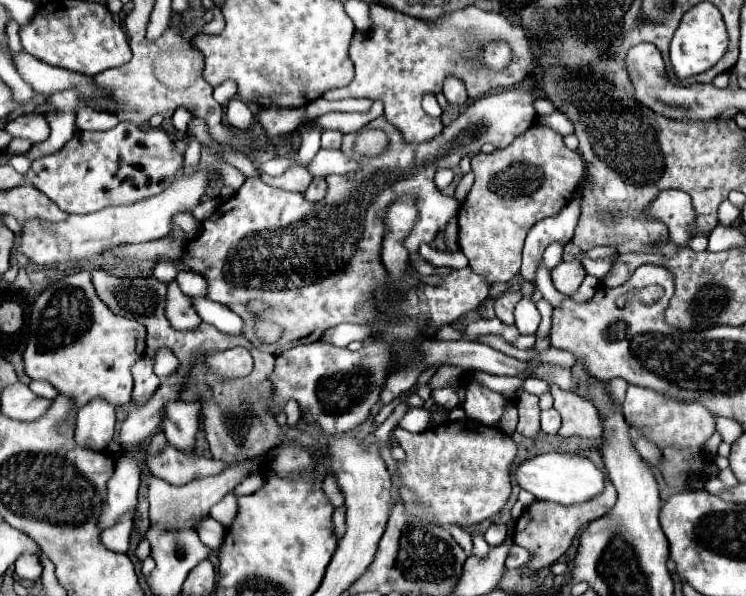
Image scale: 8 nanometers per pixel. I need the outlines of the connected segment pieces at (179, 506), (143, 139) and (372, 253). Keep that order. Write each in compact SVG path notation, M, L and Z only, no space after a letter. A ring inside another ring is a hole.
M231 467L231 471L223 471L223 475L215 475L211 479L195 479L183 487L175 487L165 483L163 479L153 477L147 471L147 479L149 479L149 517L153 523L161 523L165 527L193 527L195 521L199 521L201 517L207 517L207 511L211 509L211 503L219 501L223 495L231 493L233 487L245 479L249 473L247 471L239 471L239 467Z
M119 123L111 131L77 131L59 151L35 159L25 179L31 181L41 193L57 203L65 213L87 215L111 205L133 205L163 193L175 179L183 165L183 155L177 151L175 141L161 129L139 129L133 123Z
M511 87L505 91L489 93L479 97L475 103L467 107L449 127L443 129L441 135L431 139L431 143L407 145L401 135L391 127L383 117L371 121L365 129L381 129L387 131L389 145L383 155L375 159L367 159L357 155L355 159L363 165L355 179L345 179L343 175L327 175L327 199L323 203L307 203L301 193L291 193L285 189L269 187L259 177L245 179L243 187L225 203L221 203L215 213L201 223L199 235L189 241L183 265L195 273L201 273L209 281L207 299L225 301L225 305L235 311L245 321L245 337L259 349L279 355L285 349L301 343L301 341L319 341L319 335L341 323L373 323L379 319L379 311L375 309L373 289L383 285L385 267L381 263L381 241L383 241L383 207L395 195L403 195L403 191L415 191L419 195L419 223L415 231L411 231L411 239L407 239L407 249L417 251L421 243L431 243L437 231L443 231L447 223L457 215L459 201L453 197L445 197L433 183L433 175L437 167L453 167L461 161L463 155L475 155L481 151L485 143L495 147L507 147L517 135L525 133L535 125L535 109L533 103L539 97L537 89ZM249 299L263 299L269 305L269 311L263 319L277 323L283 331L277 343L263 343L255 333L255 319L245 309Z

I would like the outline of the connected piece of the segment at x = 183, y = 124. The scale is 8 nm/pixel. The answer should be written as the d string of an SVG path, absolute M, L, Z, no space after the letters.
M177 109L177 111L173 113L173 117L171 117L173 127L175 127L177 131L181 131L181 133L187 133L187 123L189 123L191 119L193 119L193 115L187 113L187 109Z

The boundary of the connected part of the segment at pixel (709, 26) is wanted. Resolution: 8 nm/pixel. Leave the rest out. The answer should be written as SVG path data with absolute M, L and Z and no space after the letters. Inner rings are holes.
M701 1L695 7L691 7L683 15L681 25L675 31L673 41L671 41L671 63L673 63L673 69L675 69L677 77L683 79L683 77L697 75L697 73L703 73L703 71L711 69L716 63L715 57L712 57L711 54L719 54L722 58L727 50L728 42L726 26L717 7L708 1ZM685 27L691 27L691 29L685 29ZM711 46L720 46L721 49Z

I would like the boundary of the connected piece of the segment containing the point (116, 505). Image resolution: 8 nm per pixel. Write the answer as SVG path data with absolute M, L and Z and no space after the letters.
M121 455L117 459L117 469L107 483L107 501L99 515L101 531L113 527L121 515L137 509L139 483L141 483L141 473L135 461Z

